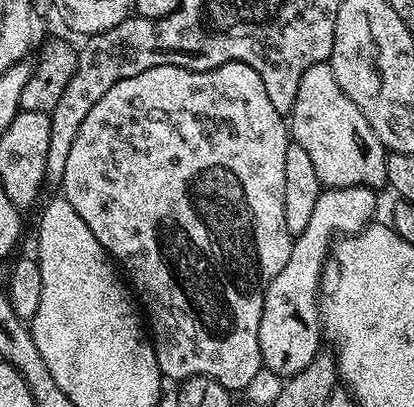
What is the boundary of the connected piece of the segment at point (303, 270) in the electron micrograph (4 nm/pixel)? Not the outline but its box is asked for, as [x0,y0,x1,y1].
[258,187,377,377]

